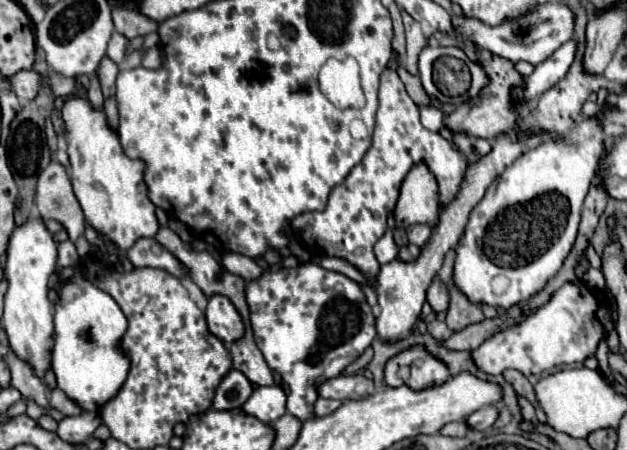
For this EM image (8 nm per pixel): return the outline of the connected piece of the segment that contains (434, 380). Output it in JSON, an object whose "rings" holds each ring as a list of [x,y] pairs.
{"rings":[[[411,346],[385,364],[385,382],[389,386],[407,384],[413,390],[443,384],[449,378],[449,368],[423,346]]]}

